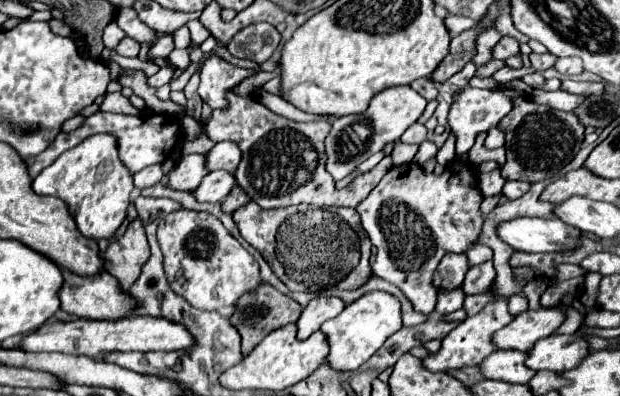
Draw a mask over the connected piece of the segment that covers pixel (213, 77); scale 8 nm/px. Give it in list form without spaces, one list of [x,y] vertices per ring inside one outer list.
[[[210,56],[200,72],[200,86],[198,86],[198,94],[200,98],[210,104],[212,108],[224,108],[226,106],[226,98],[224,92],[230,86],[240,84],[244,78],[254,76],[256,70],[244,70],[244,68],[236,68],[228,62],[224,62],[218,56]]]

